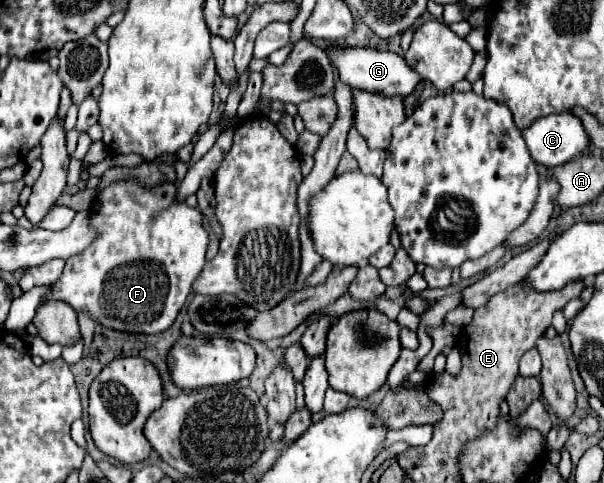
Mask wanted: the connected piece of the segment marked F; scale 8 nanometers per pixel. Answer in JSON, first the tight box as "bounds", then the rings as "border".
{"bounds":[41,180,209,336],"border":[[[121,180],[103,188],[91,206],[93,224],[101,228],[101,236],[97,236],[85,252],[67,260],[61,278],[53,282],[41,302],[63,300],[73,310],[93,316],[101,326],[133,336],[165,332],[183,308],[195,276],[203,270],[209,246],[209,236],[201,226],[201,212],[173,198],[173,190],[177,190],[177,186],[171,182],[145,188],[139,180]]]}

